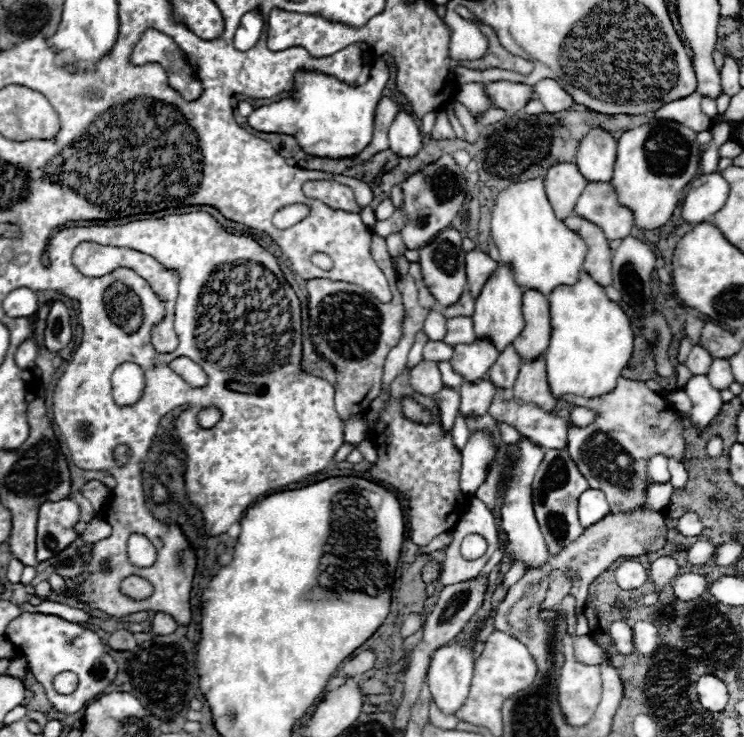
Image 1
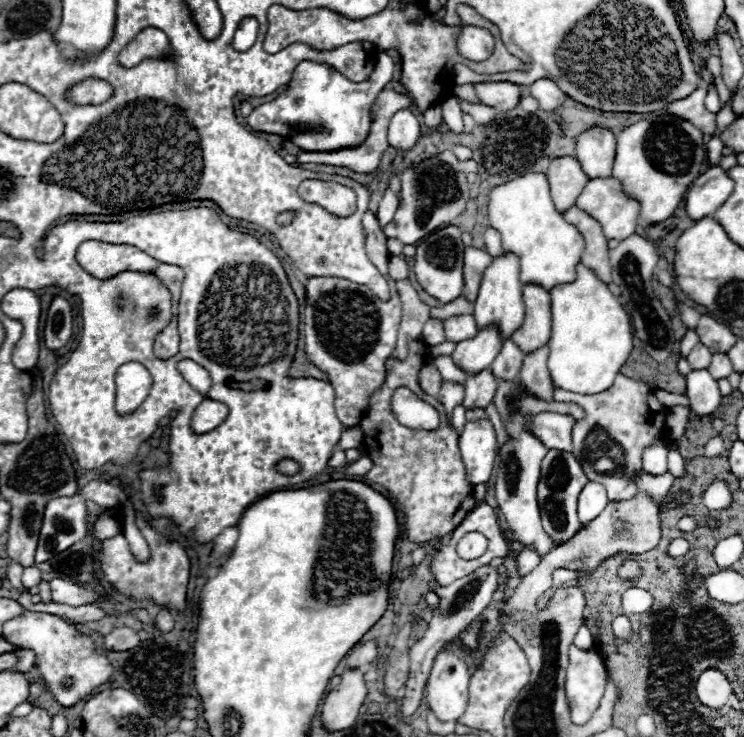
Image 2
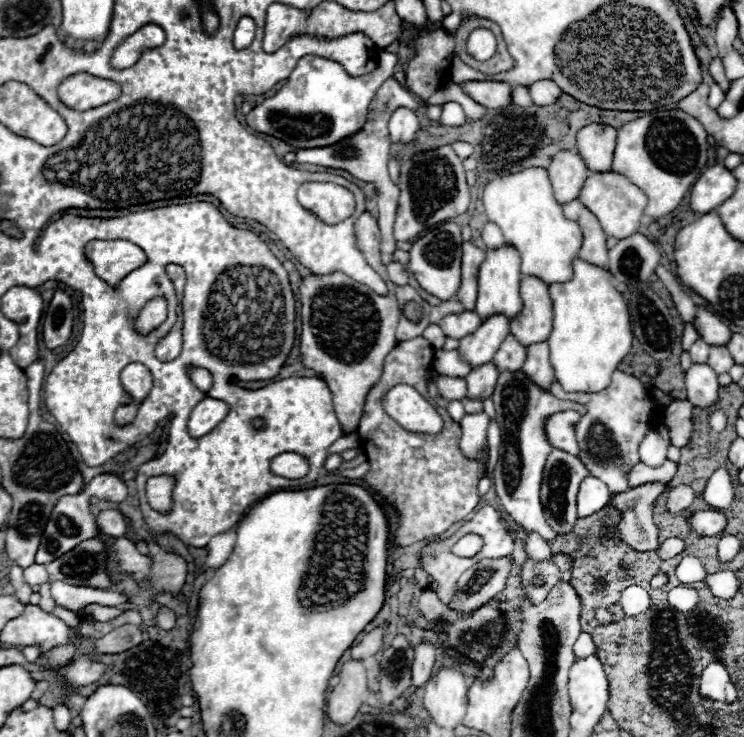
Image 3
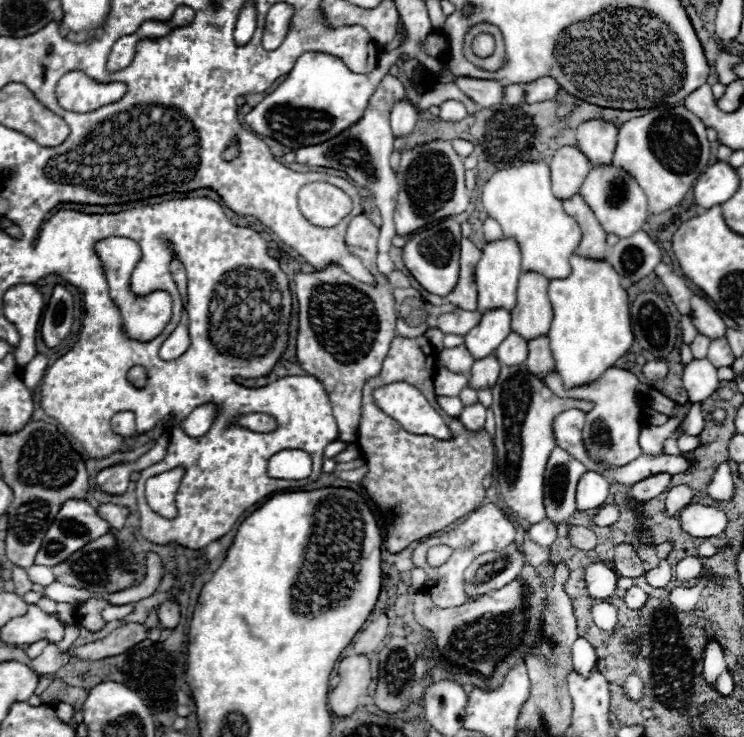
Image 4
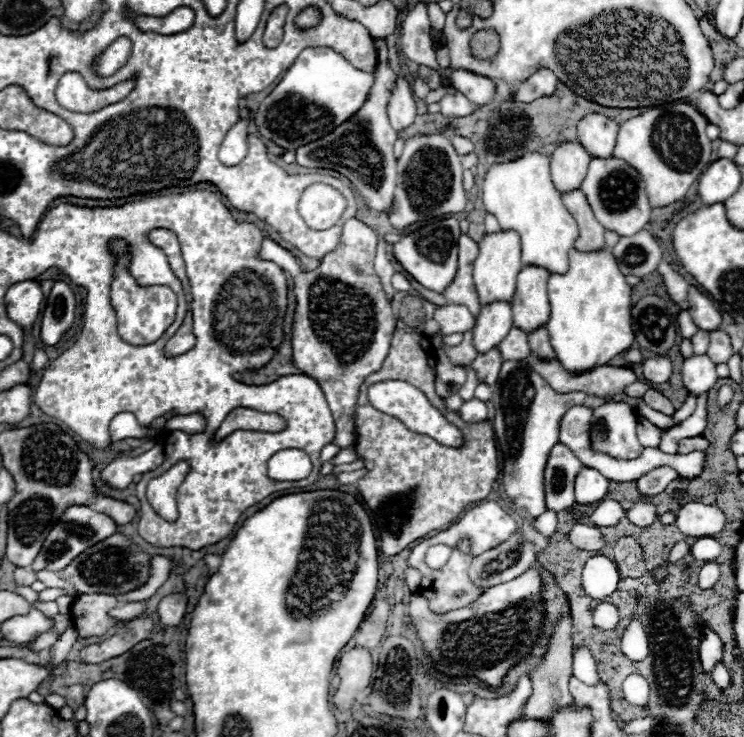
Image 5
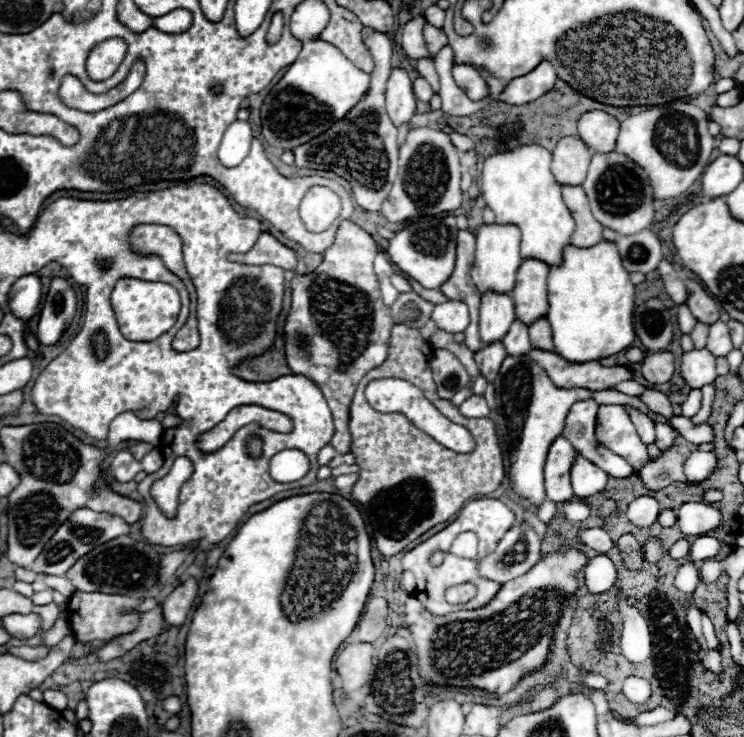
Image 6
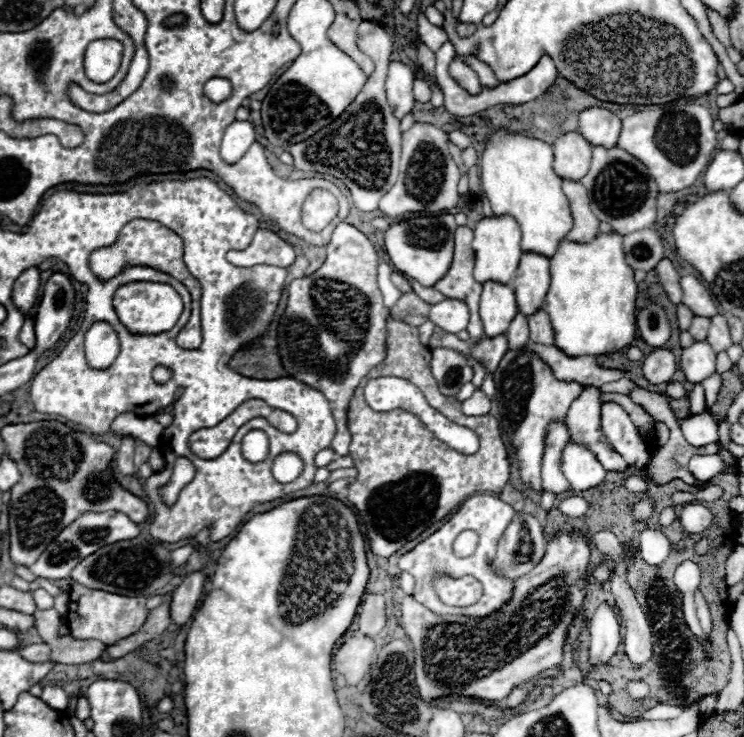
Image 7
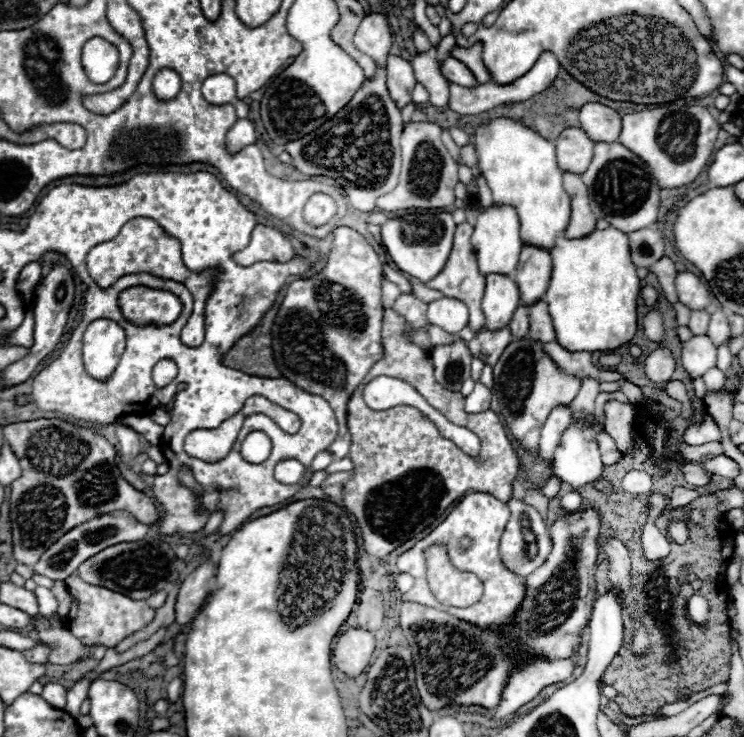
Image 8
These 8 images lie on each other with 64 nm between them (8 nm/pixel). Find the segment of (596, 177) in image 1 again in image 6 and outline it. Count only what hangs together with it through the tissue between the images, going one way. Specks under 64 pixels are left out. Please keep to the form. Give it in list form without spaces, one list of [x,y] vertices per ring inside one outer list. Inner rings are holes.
[[[592,110],[582,114],[578,120],[578,136],[580,140],[594,152],[608,154],[616,146],[616,138],[620,132],[620,122],[602,112],[602,110]]]

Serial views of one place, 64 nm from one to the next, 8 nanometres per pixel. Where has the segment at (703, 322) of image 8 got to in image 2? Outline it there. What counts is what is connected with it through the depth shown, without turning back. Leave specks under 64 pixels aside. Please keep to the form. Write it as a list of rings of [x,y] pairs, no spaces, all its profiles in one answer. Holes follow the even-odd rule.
[[[696,344],[694,350],[688,354],[688,364],[694,368],[694,370],[704,370],[710,366],[712,362],[712,352],[704,346],[704,344]]]

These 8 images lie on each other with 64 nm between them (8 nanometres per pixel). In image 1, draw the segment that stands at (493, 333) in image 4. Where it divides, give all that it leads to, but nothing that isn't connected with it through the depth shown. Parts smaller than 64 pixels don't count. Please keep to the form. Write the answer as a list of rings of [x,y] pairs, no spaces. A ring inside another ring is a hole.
[[[472,342],[472,346],[456,346],[450,364],[464,382],[478,382],[486,376],[496,358],[498,352],[490,342]]]

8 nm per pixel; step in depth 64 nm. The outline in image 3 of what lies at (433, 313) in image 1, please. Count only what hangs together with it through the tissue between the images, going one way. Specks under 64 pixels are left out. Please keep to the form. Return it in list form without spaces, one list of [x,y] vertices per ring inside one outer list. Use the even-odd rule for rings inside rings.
[[[438,324],[426,326],[426,330],[422,332],[422,336],[424,336],[436,350],[440,350],[442,344],[444,344],[444,340],[446,340],[446,336],[444,336],[444,332],[442,332],[442,328],[440,328]]]

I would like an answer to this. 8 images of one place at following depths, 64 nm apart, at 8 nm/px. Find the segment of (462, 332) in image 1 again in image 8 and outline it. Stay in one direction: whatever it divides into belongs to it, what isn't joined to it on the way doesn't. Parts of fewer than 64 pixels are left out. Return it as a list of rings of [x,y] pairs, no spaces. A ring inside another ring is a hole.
[[[440,298],[428,304],[426,318],[430,324],[440,326],[450,334],[458,334],[468,324],[468,308],[464,302],[454,298]]]

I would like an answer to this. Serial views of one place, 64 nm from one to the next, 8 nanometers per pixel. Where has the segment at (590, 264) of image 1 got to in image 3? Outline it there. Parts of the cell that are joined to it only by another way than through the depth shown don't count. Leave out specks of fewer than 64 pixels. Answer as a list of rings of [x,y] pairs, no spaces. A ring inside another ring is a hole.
[[[574,200],[570,204],[564,204],[564,216],[568,220],[574,220],[584,234],[582,252],[578,254],[578,258],[582,258],[588,264],[602,266],[608,270],[606,234],[604,234],[600,222],[594,218],[594,214],[590,214],[590,210],[586,210],[586,206],[582,206],[578,200]]]

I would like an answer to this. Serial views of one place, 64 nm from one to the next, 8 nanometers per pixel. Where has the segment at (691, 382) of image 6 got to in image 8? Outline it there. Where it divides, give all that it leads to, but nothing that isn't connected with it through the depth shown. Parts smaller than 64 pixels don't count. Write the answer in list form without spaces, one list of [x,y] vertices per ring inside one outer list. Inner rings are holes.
[[[692,336],[682,348],[682,366],[688,376],[700,378],[716,366],[716,348],[708,336]]]

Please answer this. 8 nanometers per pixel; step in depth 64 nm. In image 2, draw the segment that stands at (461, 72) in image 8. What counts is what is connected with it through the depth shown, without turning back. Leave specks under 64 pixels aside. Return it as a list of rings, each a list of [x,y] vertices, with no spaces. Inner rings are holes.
[[[478,82],[474,86],[478,90],[478,98],[482,98],[482,104],[502,112],[514,110],[520,104],[524,92],[524,86],[512,82]]]

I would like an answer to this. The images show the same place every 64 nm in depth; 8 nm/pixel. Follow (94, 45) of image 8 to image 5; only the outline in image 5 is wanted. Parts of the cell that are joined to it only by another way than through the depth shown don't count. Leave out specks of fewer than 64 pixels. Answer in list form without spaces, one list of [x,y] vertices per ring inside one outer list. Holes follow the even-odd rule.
[[[118,38],[114,40],[102,54],[102,58],[98,60],[98,74],[102,76],[110,76],[114,74],[116,70],[120,70],[126,62],[128,62],[128,56],[132,52],[132,42],[128,38]]]

